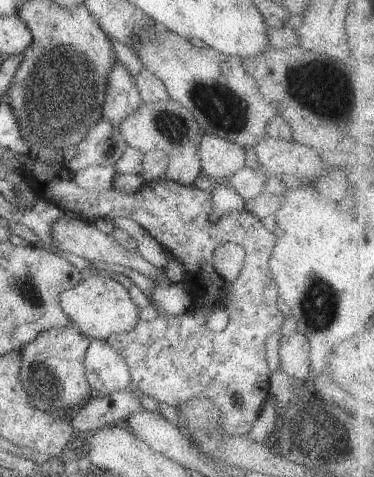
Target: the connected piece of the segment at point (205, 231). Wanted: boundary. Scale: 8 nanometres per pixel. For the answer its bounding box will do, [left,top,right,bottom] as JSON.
[20,155,283,436]

